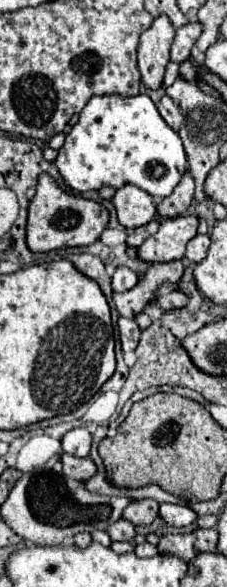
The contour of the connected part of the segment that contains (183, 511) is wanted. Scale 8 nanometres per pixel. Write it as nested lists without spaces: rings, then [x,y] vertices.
[[[162,503],[160,505],[160,517],[174,525],[174,527],[184,527],[196,521],[196,513],[188,505],[172,505],[172,503]]]

